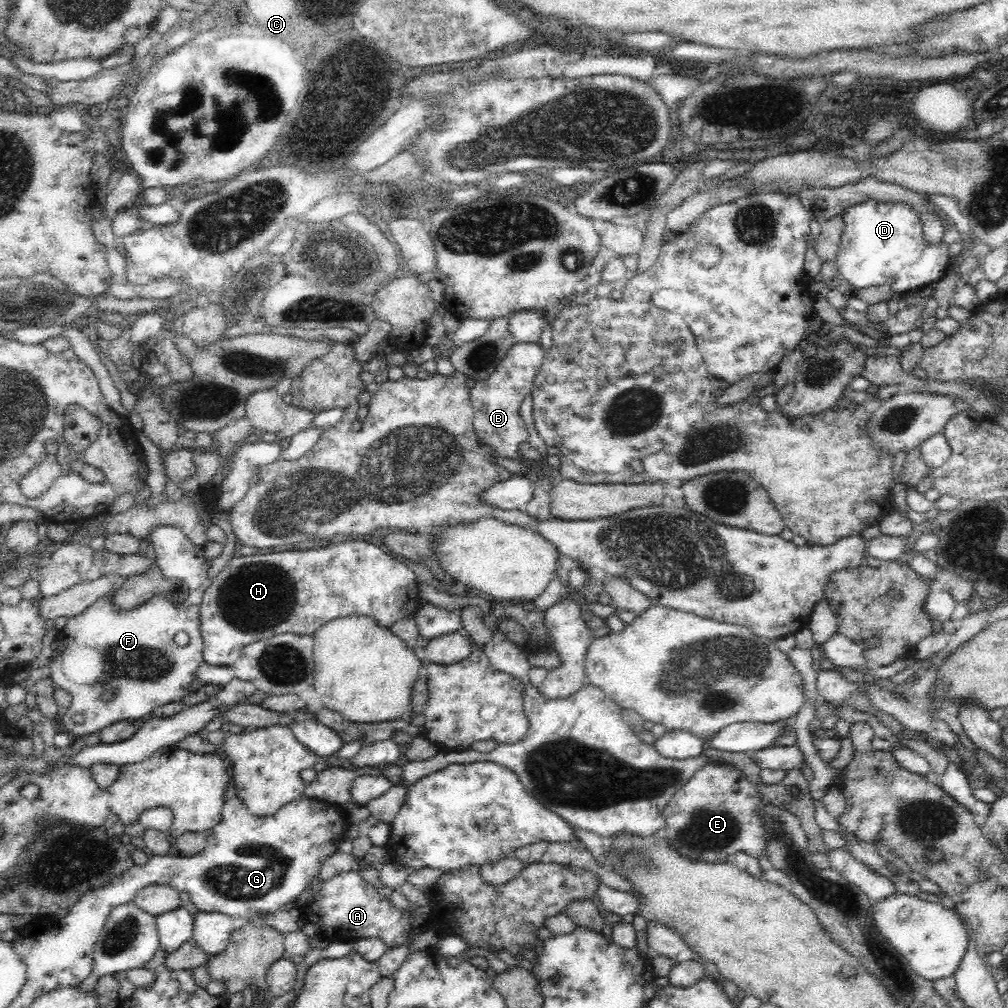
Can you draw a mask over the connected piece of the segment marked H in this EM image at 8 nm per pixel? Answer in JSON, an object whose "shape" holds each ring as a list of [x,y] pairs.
{"shape":[[[352,539],[313,549],[290,549],[231,558],[214,577],[204,592],[200,605],[200,632],[204,642],[204,663],[230,666],[240,658],[242,650],[258,640],[275,634],[291,632],[299,636],[313,636],[322,624],[348,616],[368,616],[378,626],[391,627],[403,618],[412,618],[420,604],[419,583],[411,567],[398,561],[383,549],[360,539]]]}

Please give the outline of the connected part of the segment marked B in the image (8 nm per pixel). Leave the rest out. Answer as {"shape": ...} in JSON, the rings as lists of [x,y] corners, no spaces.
{"shape":[[[514,343],[496,370],[488,378],[476,381],[469,390],[476,436],[479,442],[494,448],[498,456],[523,459],[518,446],[528,441],[528,429],[520,416],[520,405],[524,397],[531,393],[544,357],[545,352],[539,343]]]}

